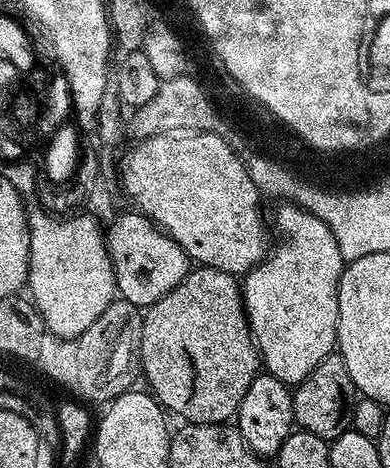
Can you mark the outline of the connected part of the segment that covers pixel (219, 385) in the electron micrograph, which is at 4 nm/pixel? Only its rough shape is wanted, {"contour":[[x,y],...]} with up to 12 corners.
{"contour":[[194,267],[142,318],[167,414],[220,425],[260,372],[235,274]]}

